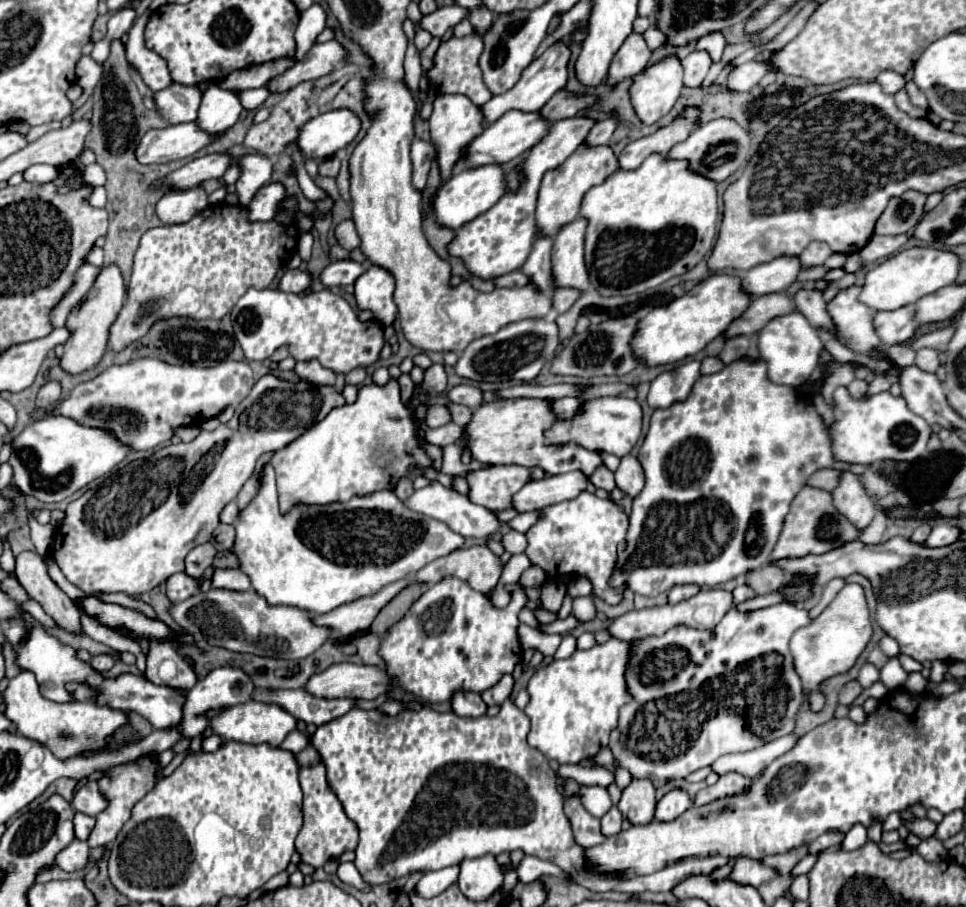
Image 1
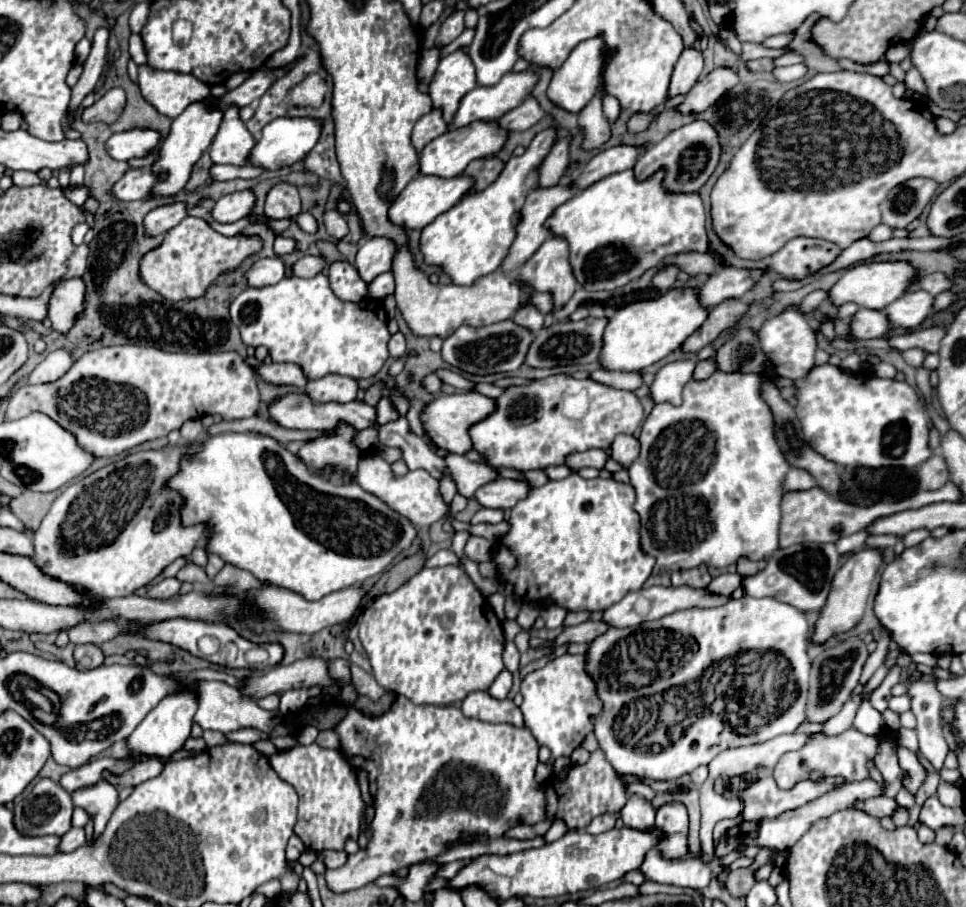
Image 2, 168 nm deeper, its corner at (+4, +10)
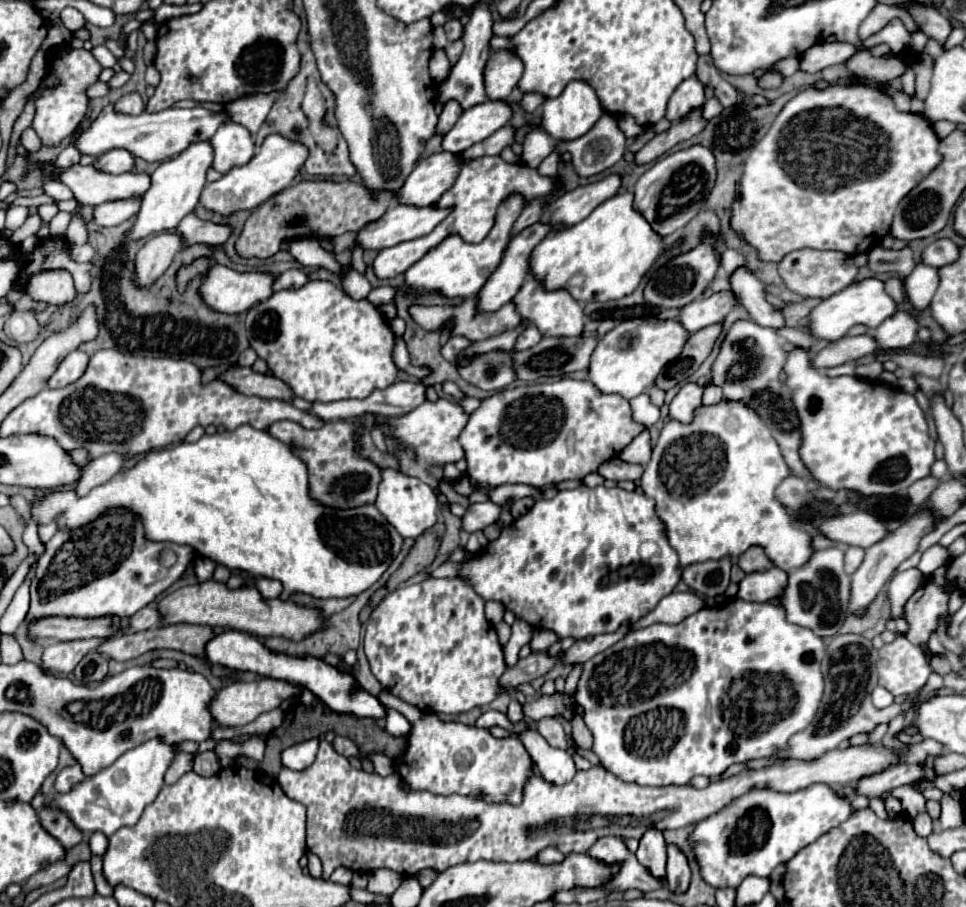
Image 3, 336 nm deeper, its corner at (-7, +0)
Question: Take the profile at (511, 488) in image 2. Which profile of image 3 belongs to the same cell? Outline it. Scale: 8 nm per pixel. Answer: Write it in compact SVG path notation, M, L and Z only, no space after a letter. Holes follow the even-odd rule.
M486 500L480 504L470 504L466 514L462 516L462 530L466 532L476 532L476 530L484 530L486 526L490 526L492 522L498 520L502 506Z

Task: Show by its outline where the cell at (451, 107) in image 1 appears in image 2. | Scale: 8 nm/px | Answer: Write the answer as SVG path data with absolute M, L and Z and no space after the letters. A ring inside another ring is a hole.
M457 50L439 62L435 78L429 84L429 96L433 100L433 108L443 112L443 120L449 126L451 116L455 116L459 108L459 100L463 100L463 96L475 86L475 66L465 52Z

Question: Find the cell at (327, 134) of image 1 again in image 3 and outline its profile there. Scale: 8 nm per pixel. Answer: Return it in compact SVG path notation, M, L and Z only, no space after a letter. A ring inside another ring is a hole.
M272 134L262 142L260 150L254 154L254 158L250 162L246 162L244 166L230 168L216 182L208 182L200 194L200 206L214 214L220 214L220 216L230 216L240 210L254 210L262 202L266 202L270 196L278 194L282 188L292 184L292 180L298 174L298 170L302 168L306 156L308 156L308 150L302 144L286 140L278 134Z

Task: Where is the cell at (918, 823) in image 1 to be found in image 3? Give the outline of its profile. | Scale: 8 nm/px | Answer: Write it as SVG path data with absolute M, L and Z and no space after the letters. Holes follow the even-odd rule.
M814 784L790 794L782 794L770 788L750 788L746 794L730 802L730 806L724 806L718 814L712 814L710 818L704 818L694 824L690 842L700 866L700 876L712 888L736 888L750 874L770 878L776 866L786 864L798 854L798 850L816 842L822 834L848 820L852 812L854 808L850 806L850 802L838 798L828 784Z

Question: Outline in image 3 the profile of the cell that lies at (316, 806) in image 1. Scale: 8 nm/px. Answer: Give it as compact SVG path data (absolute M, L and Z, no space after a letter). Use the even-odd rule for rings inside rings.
M932 738L922 740L920 744L906 744L904 748L888 748L884 744L868 744L868 746L848 746L836 748L826 752L822 758L816 760L784 760L770 768L762 770L742 770L736 776L714 780L706 788L698 790L694 786L638 786L628 784L610 774L606 768L590 768L588 772L578 772L570 784L554 786L548 784L544 778L532 774L526 780L524 796L518 806L508 802L490 804L484 796L438 796L430 794L428 790L406 790L400 774L392 772L390 776L380 776L376 772L364 772L358 766L352 766L344 756L340 756L330 742L322 740L318 756L312 766L306 770L290 770L282 768L278 776L278 784L286 792L288 798L302 802L308 808L308 850L314 852L322 860L322 880L328 880L334 868L350 868L358 872L372 872L376 868L390 868L404 878L416 876L418 872L432 868L432 870L446 870L450 866L462 862L518 862L534 858L542 848L554 846L564 854L570 852L588 852L590 846L604 836L618 836L618 838L642 838L642 834L650 828L656 830L672 830L682 828L692 822L698 822L710 814L716 814L734 798L750 790L752 786L768 786L778 792L794 792L802 790L810 784L824 782L830 786L842 786L858 782L860 778L878 774L888 770L896 764L924 764L928 756L938 758L944 752L944 746Z

